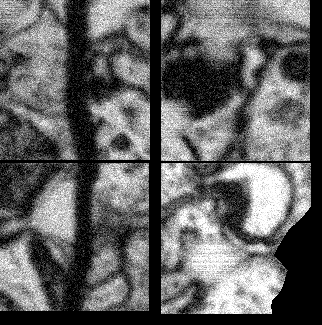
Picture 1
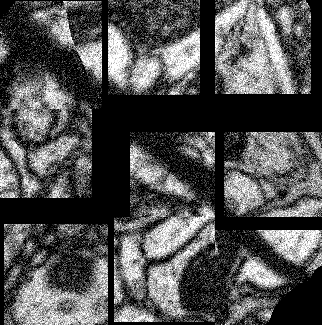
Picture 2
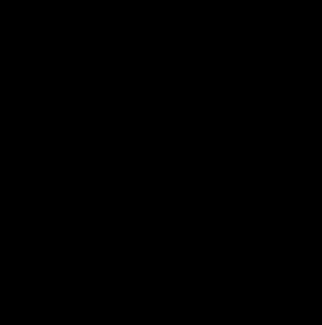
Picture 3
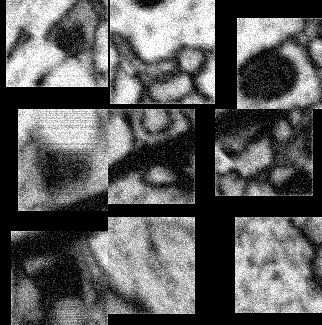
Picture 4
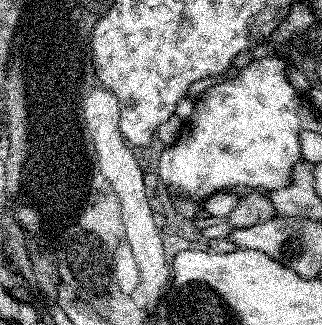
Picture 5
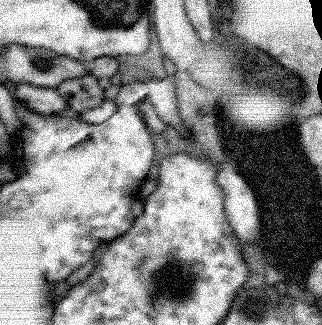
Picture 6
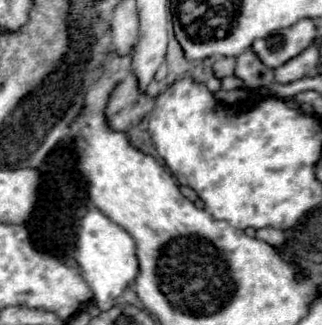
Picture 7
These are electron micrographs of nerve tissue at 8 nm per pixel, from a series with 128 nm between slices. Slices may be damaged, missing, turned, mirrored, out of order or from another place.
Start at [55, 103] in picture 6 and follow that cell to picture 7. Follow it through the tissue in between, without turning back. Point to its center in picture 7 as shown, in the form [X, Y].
[305, 66]

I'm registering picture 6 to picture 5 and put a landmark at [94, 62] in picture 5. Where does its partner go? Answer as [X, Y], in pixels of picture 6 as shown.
[248, 240]

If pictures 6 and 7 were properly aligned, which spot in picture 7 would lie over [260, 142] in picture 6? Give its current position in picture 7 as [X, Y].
[55, 179]

